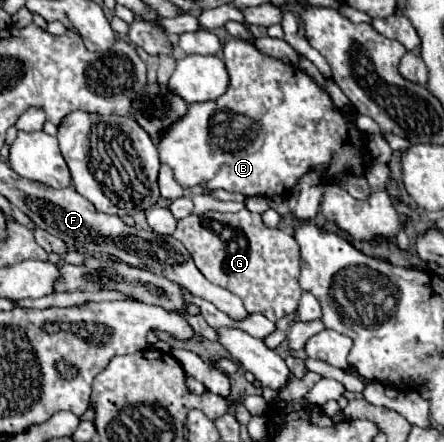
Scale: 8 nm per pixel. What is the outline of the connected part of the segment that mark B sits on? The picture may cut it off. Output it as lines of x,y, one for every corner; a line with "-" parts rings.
233,38
223,48
223,62
229,70
229,88
213,102
195,102
187,106
187,116
181,116
163,136
159,136
159,158
173,170
175,180
183,188
203,184
207,188
235,190
243,196
289,196
295,182
311,168
323,170
327,180
343,172
363,174
369,162
363,134
353,124
353,112
341,112
301,68
279,62
261,54
253,44

